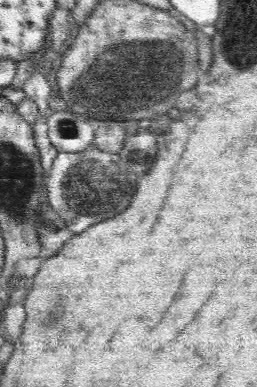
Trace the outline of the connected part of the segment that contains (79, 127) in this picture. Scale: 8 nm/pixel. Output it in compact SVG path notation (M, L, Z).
M71 111L49 114L47 126L50 142L58 153L82 151L93 143L95 123Z

